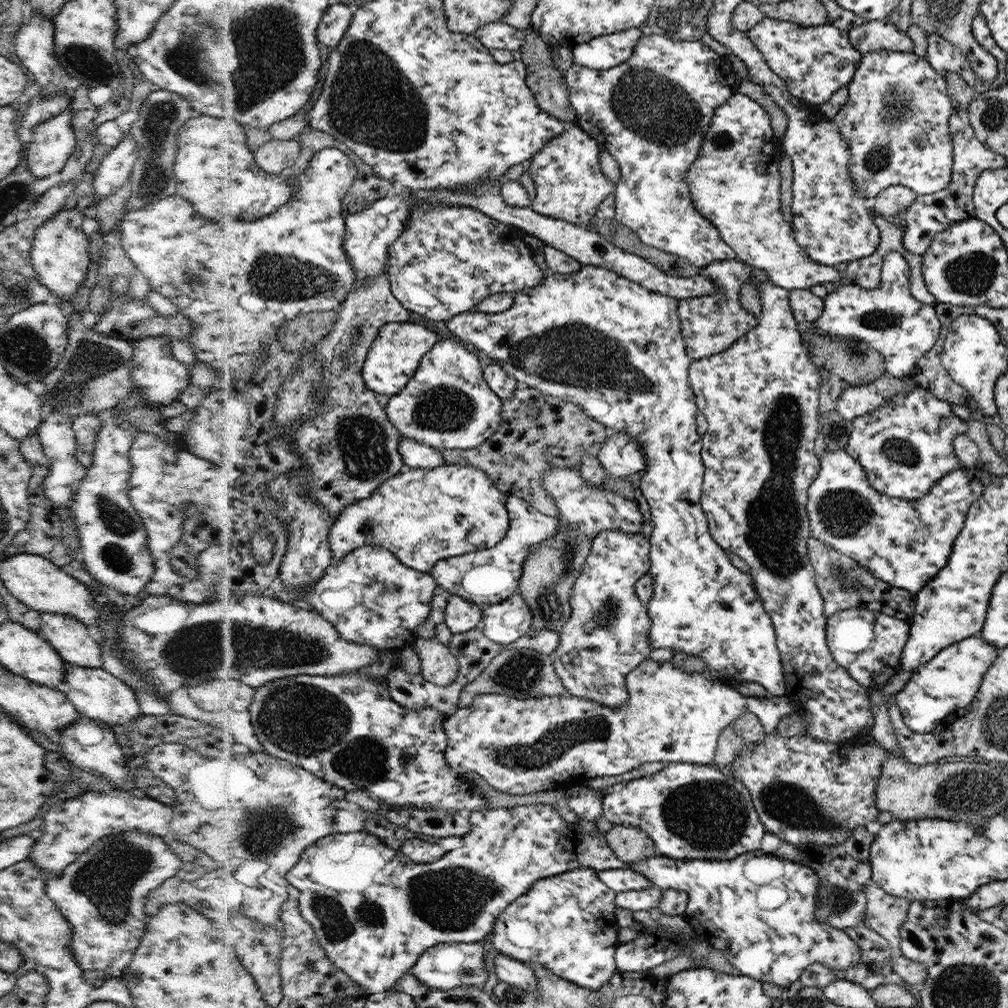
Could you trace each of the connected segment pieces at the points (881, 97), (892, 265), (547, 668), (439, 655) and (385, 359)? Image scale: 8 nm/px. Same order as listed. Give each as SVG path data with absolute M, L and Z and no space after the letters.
M880 49L877 51L867 52L864 57L861 58L861 64L857 66L857 70L854 73L853 80L848 85L849 95L844 106L840 108L837 115L832 119L839 128L842 136L846 138L849 149L851 150L851 160L848 166L848 174L850 180L854 184L854 188L858 190L858 194L862 198L876 198L878 194L882 193L885 189L889 189L890 186L902 185L906 188L910 188L917 196L918 195L930 195L938 193L948 188L950 180L952 180L952 134L949 126L951 116L954 114L954 108L952 108L952 102L950 102L950 96L946 94L946 78L939 71L930 66L930 63L924 58L915 55L914 52L895 51Z
M893 250L886 254L881 268L881 285L873 289L848 282L840 285L824 299L825 311L813 323L819 335L862 339L885 358L885 372L891 376L909 375L917 360L937 344L941 321L936 308L914 298L909 283L909 264Z
M507 646L491 661L470 686L462 693L459 707L470 707L477 694L504 694L510 698L542 698L543 696L566 696L561 679L554 671L553 658L530 648Z
M420 636L416 649L424 663L424 678L438 686L451 686L458 681L461 663L451 647L442 644L436 636L431 639Z
M394 322L382 330L380 341L371 348L363 373L370 390L390 397L400 394L421 368L425 356L441 341L442 335L416 323Z

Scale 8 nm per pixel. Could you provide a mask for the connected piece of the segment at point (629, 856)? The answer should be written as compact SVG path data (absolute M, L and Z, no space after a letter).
M614 825L605 834L609 846L619 859L638 862L658 854L653 839L638 827Z

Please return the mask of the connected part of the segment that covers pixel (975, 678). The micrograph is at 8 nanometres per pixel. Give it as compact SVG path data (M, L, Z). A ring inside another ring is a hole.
M978 635L956 642L918 669L908 683L895 695L896 706L903 722L912 732L930 733L955 712L960 712L975 700L982 678L996 661L999 649Z

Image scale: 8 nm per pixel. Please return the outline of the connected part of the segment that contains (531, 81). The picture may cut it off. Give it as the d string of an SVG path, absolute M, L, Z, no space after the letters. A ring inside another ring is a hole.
M533 29L526 31L524 44L518 50L511 51L514 60L523 61L528 71L528 85L530 90L536 95L538 106L546 112L554 115L562 121L572 123L577 118L576 111L572 108L569 101L570 86L566 78L553 65L553 54L551 54L551 45L549 45Z

